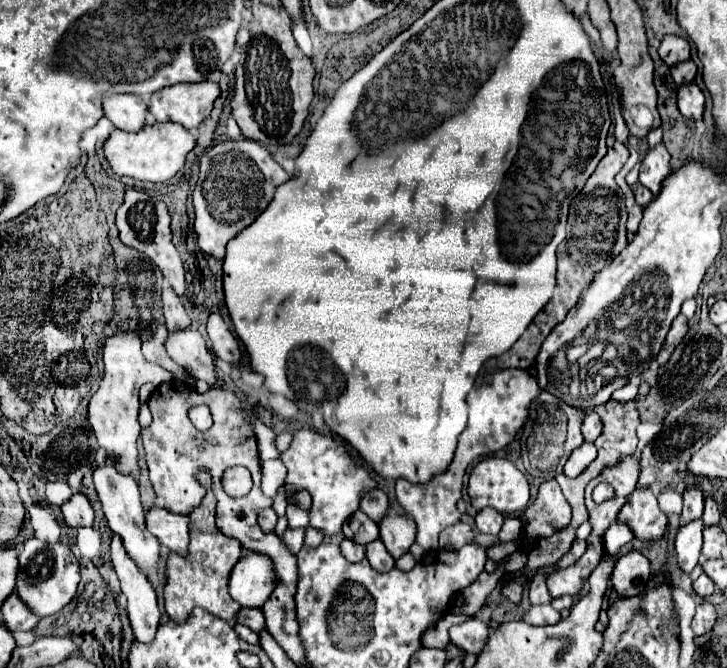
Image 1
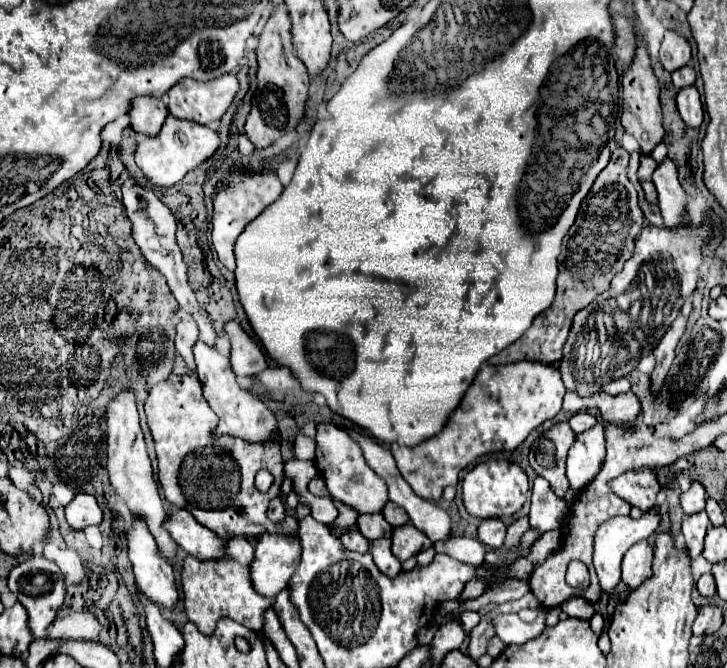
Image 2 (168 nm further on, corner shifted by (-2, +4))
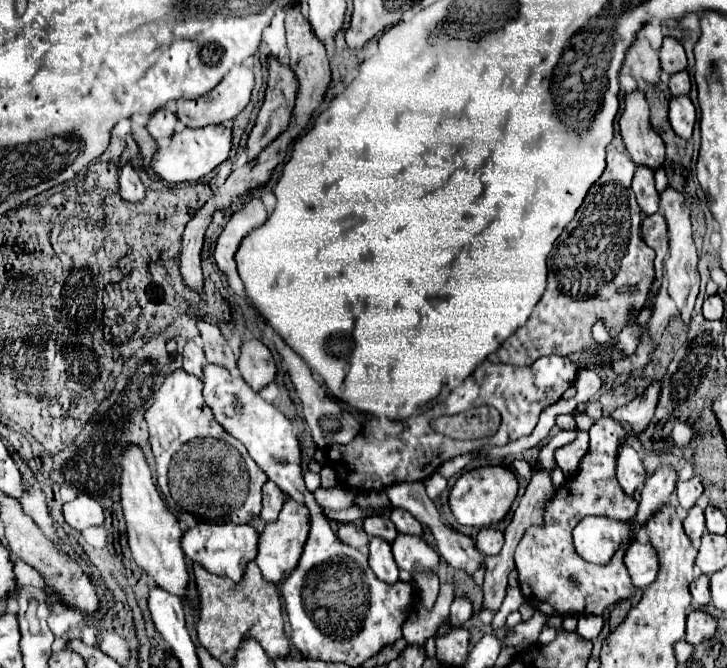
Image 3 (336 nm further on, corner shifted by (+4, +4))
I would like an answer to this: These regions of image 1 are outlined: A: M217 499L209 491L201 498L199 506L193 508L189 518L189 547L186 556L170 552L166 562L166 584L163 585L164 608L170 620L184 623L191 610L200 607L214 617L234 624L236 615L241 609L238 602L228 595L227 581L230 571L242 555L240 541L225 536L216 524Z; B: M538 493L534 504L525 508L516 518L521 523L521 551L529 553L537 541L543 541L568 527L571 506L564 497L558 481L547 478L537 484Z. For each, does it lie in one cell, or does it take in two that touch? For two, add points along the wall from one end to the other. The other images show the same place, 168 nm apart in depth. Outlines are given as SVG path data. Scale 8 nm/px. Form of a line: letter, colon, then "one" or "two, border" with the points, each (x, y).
A: one
B: one

